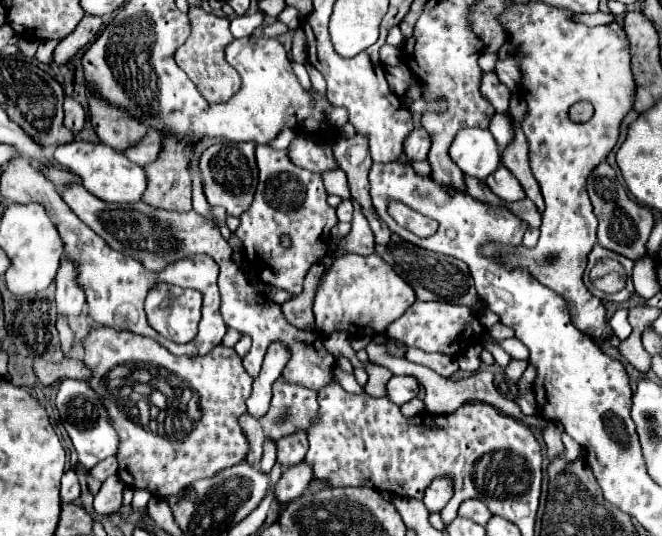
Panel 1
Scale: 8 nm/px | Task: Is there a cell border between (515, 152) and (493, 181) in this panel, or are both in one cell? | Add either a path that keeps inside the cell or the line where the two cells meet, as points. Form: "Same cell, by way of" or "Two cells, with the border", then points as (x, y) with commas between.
Two cells, with the border (501, 164), (507, 167), (514, 174), (514, 177), (520, 181), (526, 192), (526, 198)

